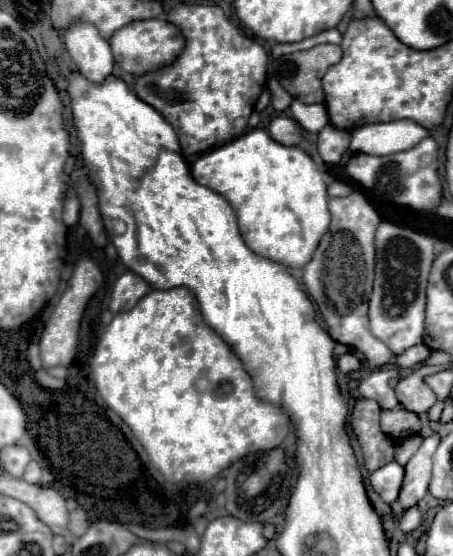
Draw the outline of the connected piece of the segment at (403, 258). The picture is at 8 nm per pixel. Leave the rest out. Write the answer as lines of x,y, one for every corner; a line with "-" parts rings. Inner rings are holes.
382,222
376,230
376,280
370,298
370,332
392,352
404,352
422,342
426,282
434,260
434,246
428,234

